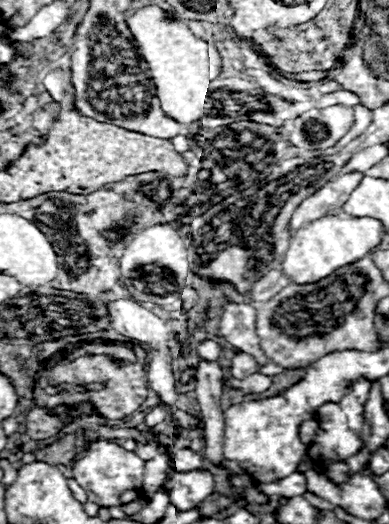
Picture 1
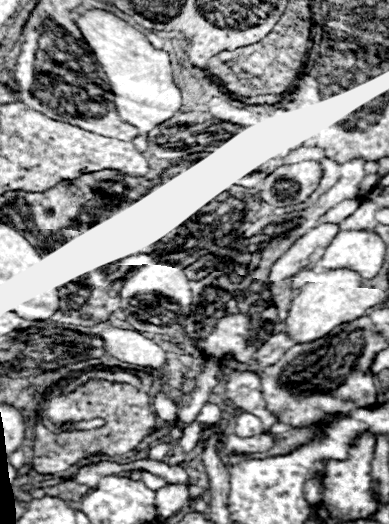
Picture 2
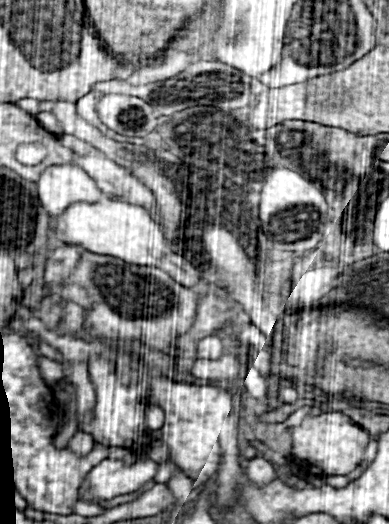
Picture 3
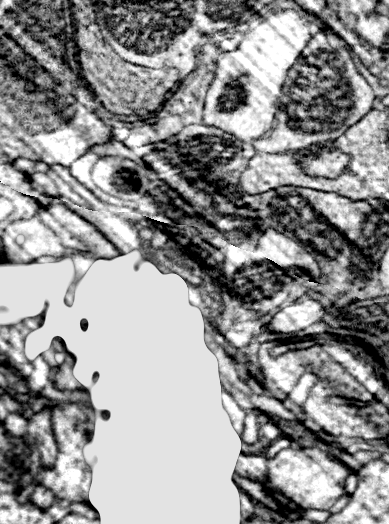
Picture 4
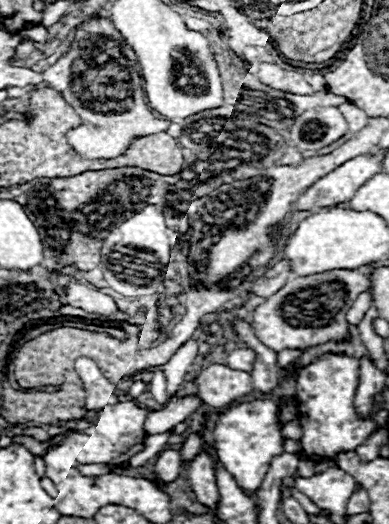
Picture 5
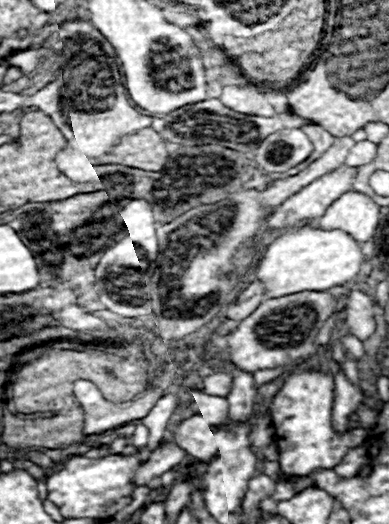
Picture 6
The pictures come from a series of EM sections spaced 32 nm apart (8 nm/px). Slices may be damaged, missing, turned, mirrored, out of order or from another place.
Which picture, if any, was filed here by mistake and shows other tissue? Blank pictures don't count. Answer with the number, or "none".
none

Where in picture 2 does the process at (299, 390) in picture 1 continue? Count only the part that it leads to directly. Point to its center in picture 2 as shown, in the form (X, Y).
(266, 498)

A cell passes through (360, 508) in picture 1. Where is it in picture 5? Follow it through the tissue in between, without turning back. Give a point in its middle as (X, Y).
(331, 491)

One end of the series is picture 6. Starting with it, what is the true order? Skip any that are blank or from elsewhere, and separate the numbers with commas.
6, 5, 4, 3, 2, 1

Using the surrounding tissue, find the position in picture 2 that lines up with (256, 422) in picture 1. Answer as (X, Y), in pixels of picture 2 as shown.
(261, 480)

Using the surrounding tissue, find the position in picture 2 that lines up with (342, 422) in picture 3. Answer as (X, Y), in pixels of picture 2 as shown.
(106, 487)

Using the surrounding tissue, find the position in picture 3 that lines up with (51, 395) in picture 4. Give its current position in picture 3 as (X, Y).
(88, 339)

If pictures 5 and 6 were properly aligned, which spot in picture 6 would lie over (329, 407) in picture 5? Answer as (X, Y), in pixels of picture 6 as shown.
(305, 429)

